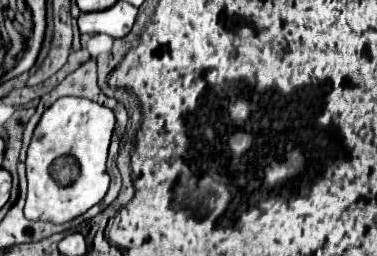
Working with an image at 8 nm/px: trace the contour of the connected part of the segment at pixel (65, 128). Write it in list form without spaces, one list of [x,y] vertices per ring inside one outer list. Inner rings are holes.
[[[61,97],[57,99],[37,123],[29,149],[27,149],[27,203],[25,203],[25,217],[31,221],[51,221],[51,223],[65,223],[87,209],[103,201],[109,189],[109,175],[107,175],[107,151],[111,133],[115,127],[115,115],[111,109],[81,97]],[[61,155],[71,155],[79,161],[79,177],[69,185],[61,187],[51,181],[51,161]]]

